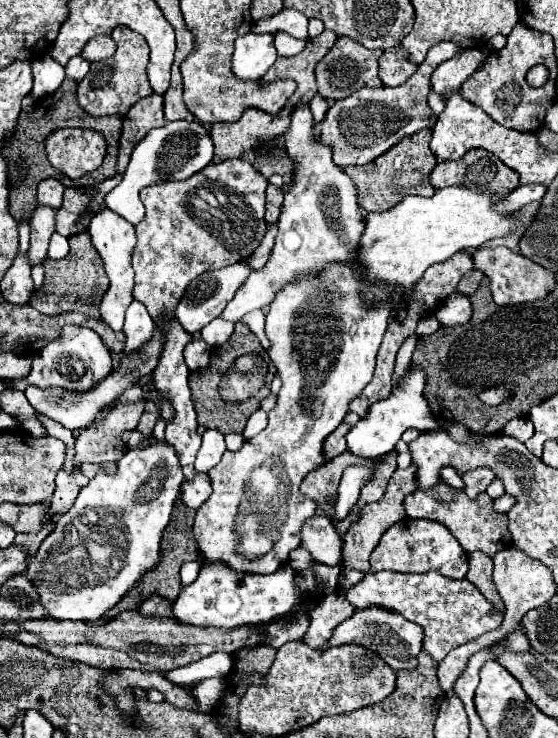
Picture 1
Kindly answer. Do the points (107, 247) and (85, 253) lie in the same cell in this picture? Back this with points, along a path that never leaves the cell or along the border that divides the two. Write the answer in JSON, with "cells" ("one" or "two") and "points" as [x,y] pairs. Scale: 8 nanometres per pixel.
{"cells":"two","points":[[87,229],[94,248],[96,248],[103,260],[103,265],[109,278],[108,289],[104,292],[99,303],[101,319]]}

